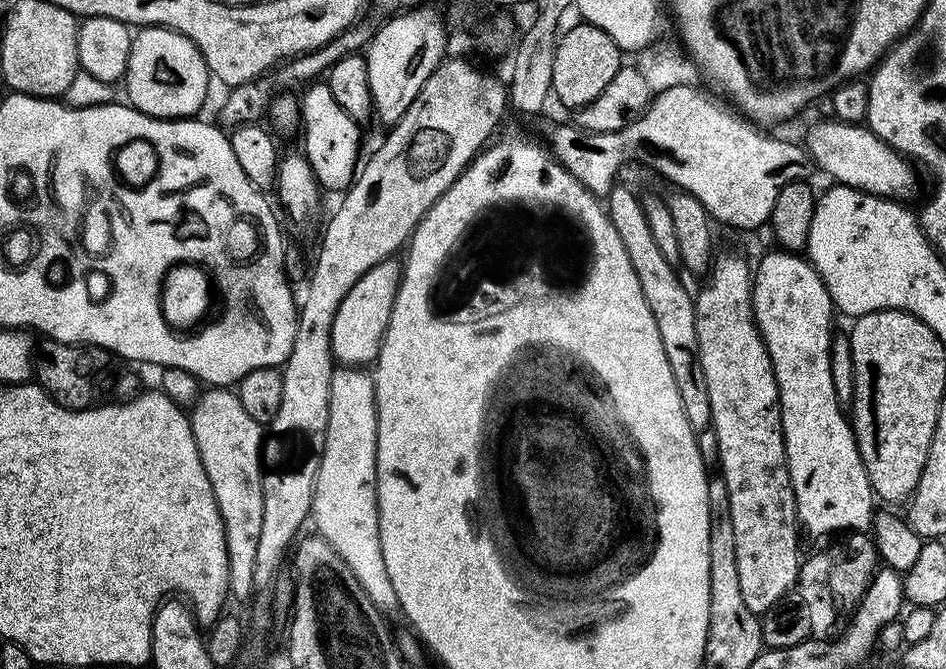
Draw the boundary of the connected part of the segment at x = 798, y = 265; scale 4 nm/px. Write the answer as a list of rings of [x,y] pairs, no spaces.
[[[777,250],[778,252],[768,252],[757,264],[754,264],[754,275],[752,278],[752,309],[758,330],[764,339],[766,350],[772,359],[774,366],[774,378],[778,386],[780,395],[780,421],[782,422],[782,434],[784,435],[784,449],[786,450],[786,462],[790,470],[790,482],[794,486],[794,502],[796,503],[796,518],[805,533],[812,536],[828,536],[831,532],[842,532],[838,534],[867,533],[872,527],[872,517],[874,507],[874,493],[872,483],[866,474],[866,466],[860,457],[860,451],[856,445],[856,436],[852,432],[852,426],[845,409],[841,408],[838,398],[834,398],[834,378],[830,378],[830,350],[832,349],[832,312],[834,305],[822,278],[816,272],[812,261],[795,251]]]

